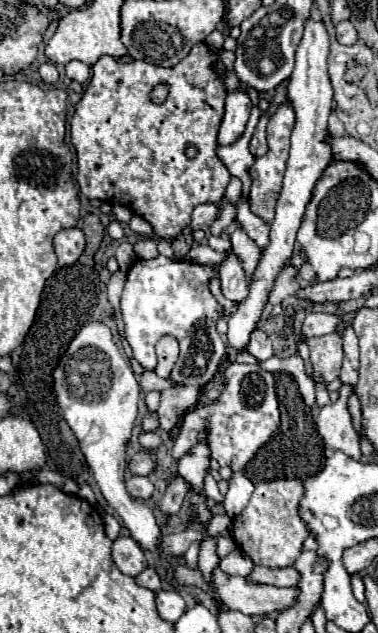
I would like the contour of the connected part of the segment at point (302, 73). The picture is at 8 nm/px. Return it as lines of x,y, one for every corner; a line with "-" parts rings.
310,16
304,24
304,36
296,50
296,68
290,76
290,86
288,86
288,100
294,108
296,122
294,122
294,130
292,130
292,138
290,138
290,158
286,162
286,174
284,174
282,190
280,190
278,202
276,202
276,216
270,224
270,244
262,250
260,262
254,270
252,282
248,287
246,300
242,300
236,313
228,318
227,339
230,346
236,348
238,352
246,352
250,334
258,328
262,310
274,288
274,280
284,270
286,262
290,260
290,256
294,252
296,232
304,218
314,184
318,182
324,168
332,160
332,152
328,150
328,144
326,144
328,116
330,116
332,104
334,104
332,86
330,86
330,78
328,78
328,66
326,66
328,52
330,52
330,38
328,38
326,26
320,18

